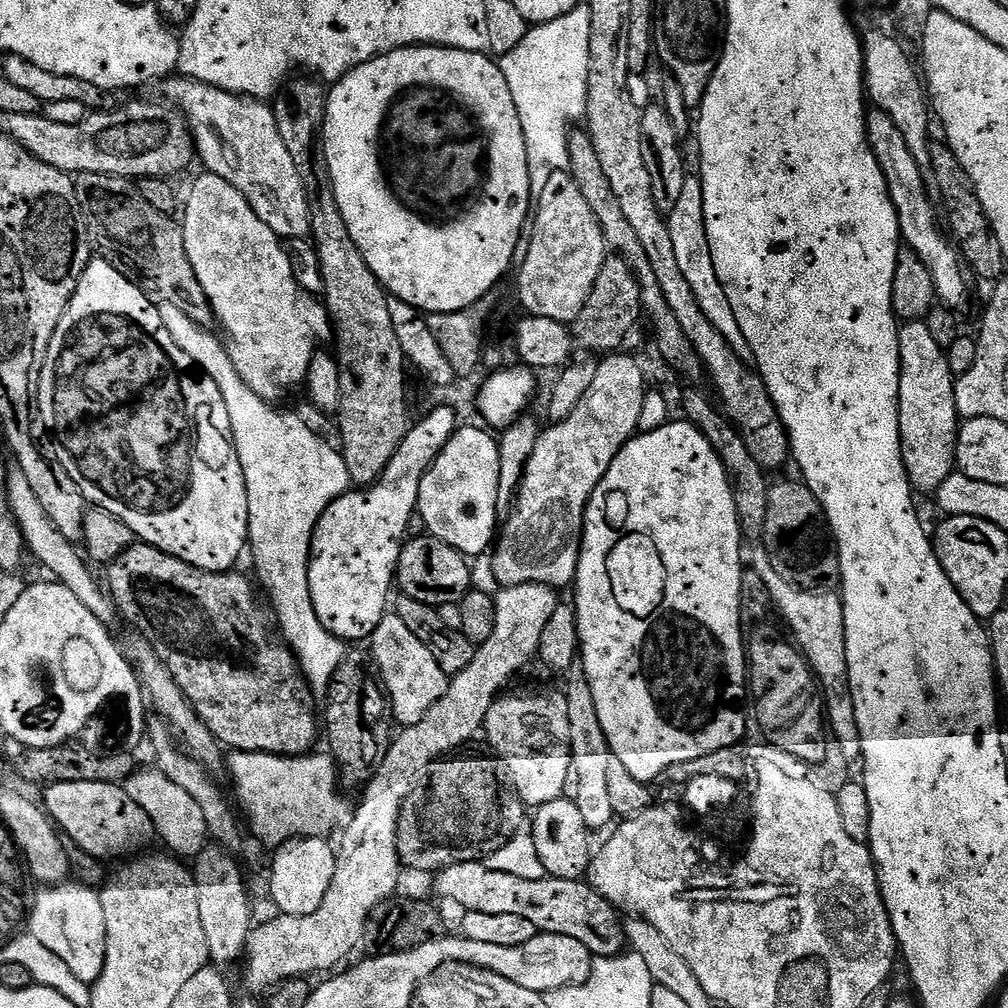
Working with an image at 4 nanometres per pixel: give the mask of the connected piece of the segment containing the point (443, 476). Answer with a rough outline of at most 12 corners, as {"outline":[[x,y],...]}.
{"outline":[[457,427],[422,478],[428,535],[475,558],[498,535],[500,446]]}

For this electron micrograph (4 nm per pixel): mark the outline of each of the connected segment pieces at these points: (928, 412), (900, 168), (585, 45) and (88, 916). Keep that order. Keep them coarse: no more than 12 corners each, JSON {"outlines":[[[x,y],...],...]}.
{"outlines":[[[924,320],[899,325],[900,445],[917,493],[957,471],[956,380]],[[885,112],[868,145],[898,210],[903,243],[926,262],[937,301],[968,300],[962,260],[940,233],[925,173]],[[590,18],[529,27],[498,63],[533,197],[588,115]],[[79,882],[39,890],[31,936],[82,982],[106,962],[100,892]]]}

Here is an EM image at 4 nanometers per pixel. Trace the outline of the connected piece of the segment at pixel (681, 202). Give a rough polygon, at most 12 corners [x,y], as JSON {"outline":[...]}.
{"outline":[[699,175],[667,213],[678,267],[714,330],[753,359],[706,234]]}

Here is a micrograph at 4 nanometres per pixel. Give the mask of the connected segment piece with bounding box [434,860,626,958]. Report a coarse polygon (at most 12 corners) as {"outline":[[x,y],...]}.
{"outline":[[475,860],[435,873],[464,912],[625,951],[621,913],[583,879],[540,880]]}

